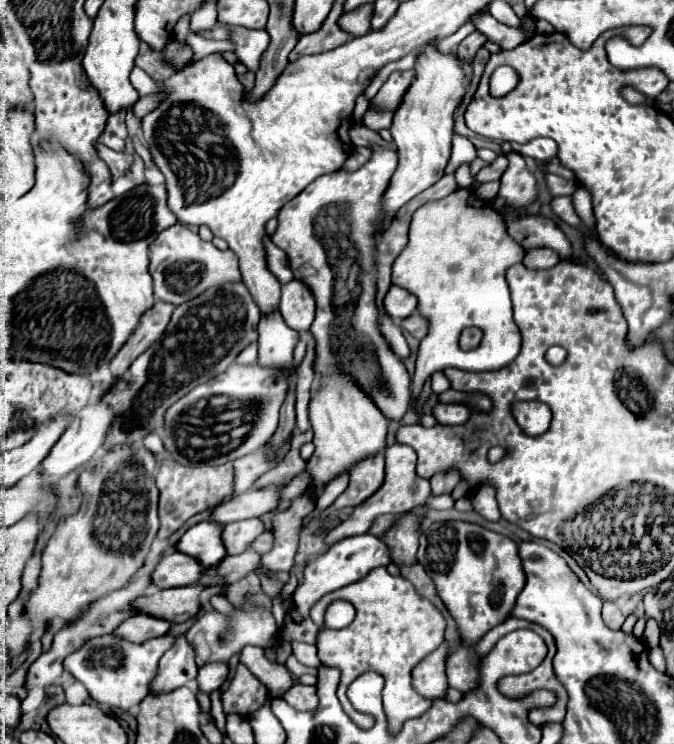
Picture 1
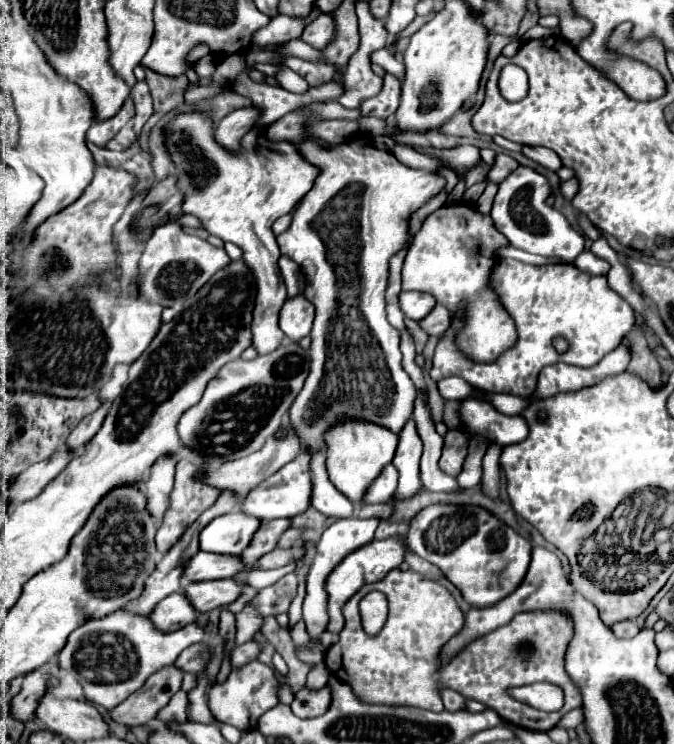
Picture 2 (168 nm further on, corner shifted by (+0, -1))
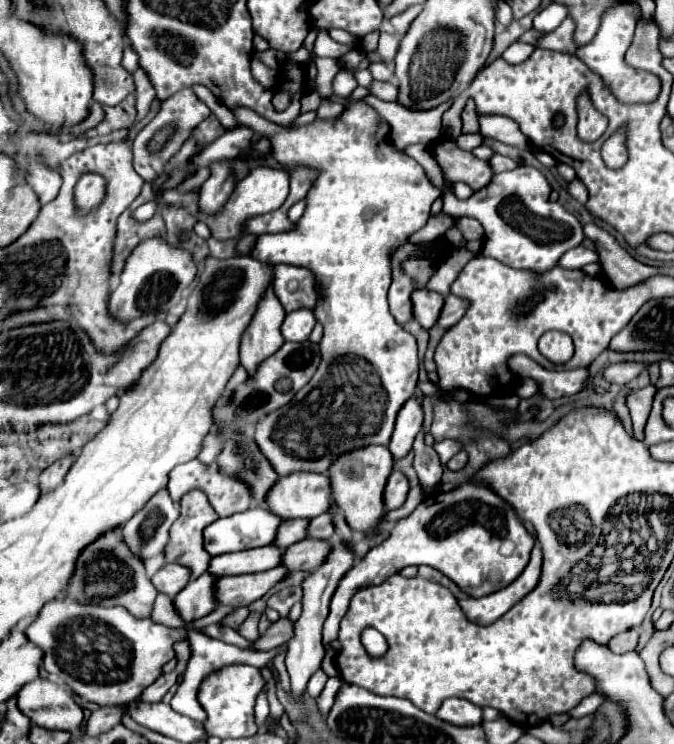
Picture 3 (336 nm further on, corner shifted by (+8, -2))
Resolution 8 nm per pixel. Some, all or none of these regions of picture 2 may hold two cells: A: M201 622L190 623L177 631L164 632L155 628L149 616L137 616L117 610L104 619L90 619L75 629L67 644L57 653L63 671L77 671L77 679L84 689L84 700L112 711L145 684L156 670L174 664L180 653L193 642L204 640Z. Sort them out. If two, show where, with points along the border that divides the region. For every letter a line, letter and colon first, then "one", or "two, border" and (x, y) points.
A: one

